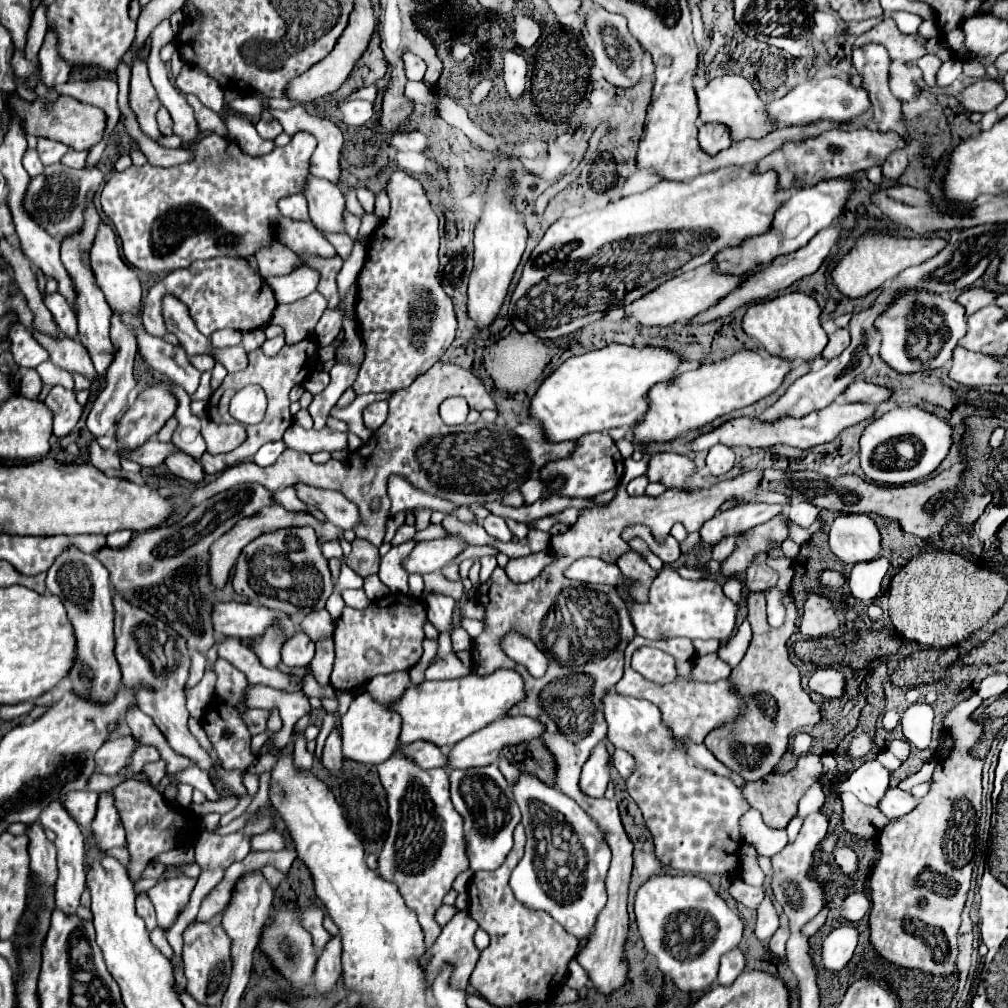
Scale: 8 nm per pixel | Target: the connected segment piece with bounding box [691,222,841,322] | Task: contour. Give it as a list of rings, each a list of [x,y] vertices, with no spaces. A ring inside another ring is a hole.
[[[835,222],[833,226],[821,230],[821,234],[813,236],[801,250],[797,250],[797,252],[793,252],[793,254],[785,254],[785,256],[773,260],[769,266],[765,266],[765,268],[761,268],[759,272],[755,272],[753,276],[749,276],[749,278],[741,284],[741,288],[737,288],[733,294],[729,294],[729,298],[723,298],[717,306],[713,306],[713,310],[707,310],[705,314],[699,314],[699,316],[693,318],[691,322],[711,322],[711,320],[715,320],[715,318],[723,318],[723,316],[731,314],[735,308],[739,308],[739,306],[745,304],[745,302],[759,300],[759,298],[767,298],[767,296],[773,294],[775,290],[787,288],[787,286],[791,286],[793,282],[797,282],[797,280],[801,280],[801,278],[805,278],[805,276],[809,276],[809,274],[815,274],[815,272],[819,270],[819,266],[821,266],[821,264],[827,260],[827,256],[831,254],[831,250],[833,250],[833,246],[837,244],[839,236],[841,236],[841,226]]]

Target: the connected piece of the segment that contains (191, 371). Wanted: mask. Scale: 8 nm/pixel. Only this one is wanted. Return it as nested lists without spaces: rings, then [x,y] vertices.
[[[125,314],[123,318],[125,318],[125,322],[135,326],[137,348],[139,348],[139,354],[143,356],[143,360],[147,364],[151,364],[155,370],[161,370],[167,378],[171,378],[177,386],[181,386],[189,396],[193,396],[199,386],[201,372],[191,366],[185,350],[181,346],[173,346],[173,344],[165,342],[163,338],[155,338],[151,334],[147,334],[141,328],[141,314],[137,314],[137,316]]]

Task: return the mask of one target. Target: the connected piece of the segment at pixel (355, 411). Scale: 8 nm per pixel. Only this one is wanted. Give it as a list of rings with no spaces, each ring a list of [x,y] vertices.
[[[369,393],[367,396],[357,396],[351,404],[347,406],[341,406],[341,408],[333,408],[331,410],[331,416],[337,418],[337,420],[343,420],[349,424],[349,432],[355,432],[363,442],[369,440],[369,436],[373,434],[373,430],[369,430],[365,424],[363,424],[363,408],[371,402],[377,402],[381,400],[388,400],[392,396],[392,393]]]

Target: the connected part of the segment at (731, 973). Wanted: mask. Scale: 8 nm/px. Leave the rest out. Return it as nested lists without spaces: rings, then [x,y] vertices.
[[[739,948],[729,950],[727,954],[723,954],[721,958],[721,968],[719,968],[719,976],[717,976],[717,984],[729,986],[745,968],[745,958],[743,952]]]

